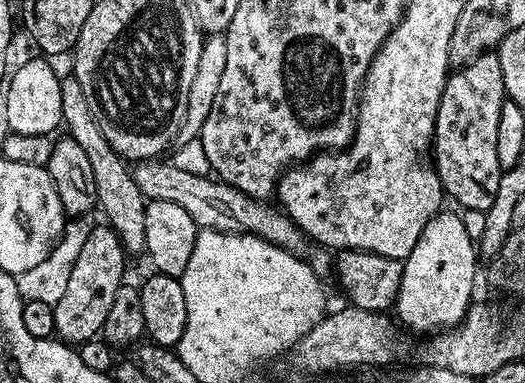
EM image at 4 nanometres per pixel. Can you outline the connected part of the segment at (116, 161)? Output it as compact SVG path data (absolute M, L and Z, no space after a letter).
M65 75L60 78L62 85L62 119L68 136L83 147L87 160L91 163L91 171L95 175L96 208L105 212L104 220L110 229L117 233L126 254L139 255L145 253L145 207L146 199L139 191L126 162L103 139L103 131L99 131L99 123L95 119L93 109L89 105L89 97L83 86L82 78Z

